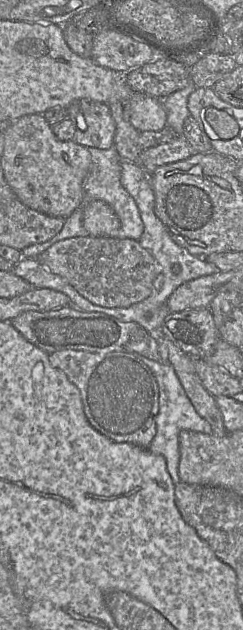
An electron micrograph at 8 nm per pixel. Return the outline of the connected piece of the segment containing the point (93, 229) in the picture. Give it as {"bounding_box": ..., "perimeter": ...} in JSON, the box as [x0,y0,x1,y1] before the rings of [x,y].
{"bounding_box":[83,200,120,237],"perimeter":[[[95,200],[84,208],[83,226],[89,237],[108,237],[111,232],[119,229],[120,220],[110,205]]]}

